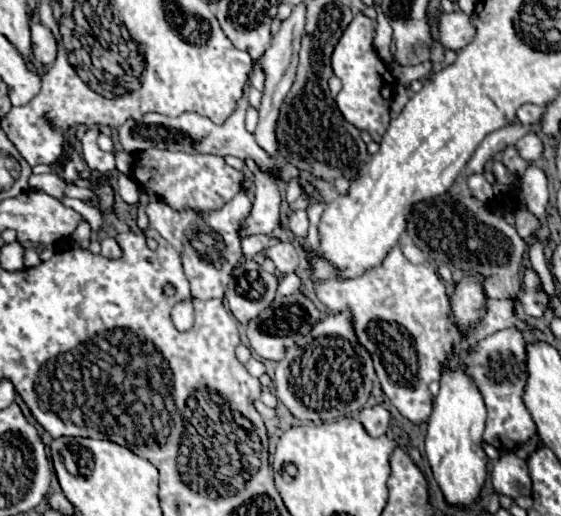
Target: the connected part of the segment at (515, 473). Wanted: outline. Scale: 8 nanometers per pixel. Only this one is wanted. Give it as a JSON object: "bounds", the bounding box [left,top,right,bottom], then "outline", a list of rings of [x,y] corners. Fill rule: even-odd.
{"bounds":[492,454,532,500],"outline":[[[502,454],[492,470],[492,484],[498,494],[510,496],[512,500],[520,496],[530,496],[532,482],[528,474],[526,460],[518,458],[516,454]]]}

